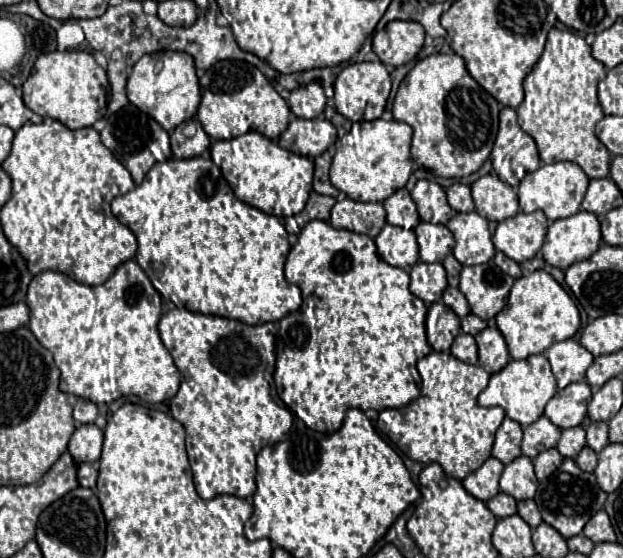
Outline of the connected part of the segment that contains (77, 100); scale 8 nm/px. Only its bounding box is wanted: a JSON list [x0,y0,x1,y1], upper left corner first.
[23,51,109,129]

